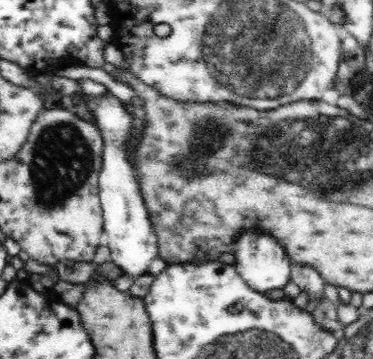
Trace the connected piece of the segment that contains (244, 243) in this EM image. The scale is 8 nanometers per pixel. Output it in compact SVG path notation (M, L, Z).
M247 231L243 233L235 245L235 258L234 263L239 275L247 282L247 285L257 293L267 293L272 289L282 289L289 283L291 275L291 261L285 253L285 249L273 239L267 237L265 233L257 233L257 231Z

